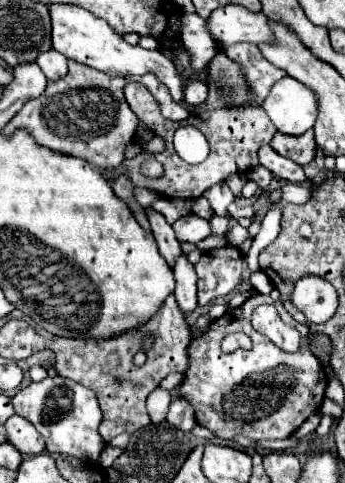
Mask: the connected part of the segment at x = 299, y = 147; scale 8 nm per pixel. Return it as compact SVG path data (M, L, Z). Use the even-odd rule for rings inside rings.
M313 130L305 132L303 136L285 136L285 134L277 132L271 140L271 146L275 148L277 154L291 158L299 166L309 164L315 158L315 152L317 152Z

